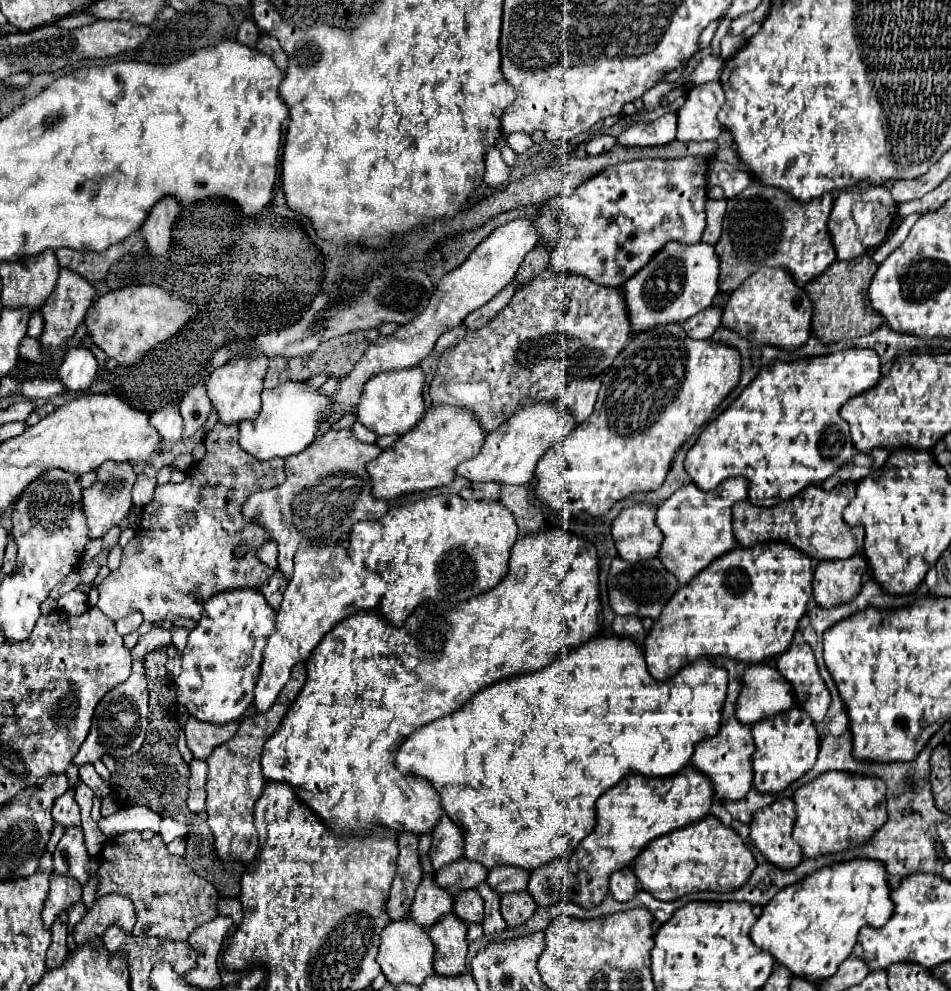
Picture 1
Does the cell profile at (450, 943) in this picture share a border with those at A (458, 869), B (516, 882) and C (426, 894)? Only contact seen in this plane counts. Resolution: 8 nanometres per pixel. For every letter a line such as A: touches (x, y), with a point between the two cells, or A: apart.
A: apart
B: apart
C: touches (439, 919)

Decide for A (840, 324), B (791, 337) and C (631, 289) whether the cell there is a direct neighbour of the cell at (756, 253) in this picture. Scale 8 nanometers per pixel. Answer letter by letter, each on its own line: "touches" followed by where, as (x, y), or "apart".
A: touches (819, 273)
B: touches (771, 266)
C: touches (719, 266)

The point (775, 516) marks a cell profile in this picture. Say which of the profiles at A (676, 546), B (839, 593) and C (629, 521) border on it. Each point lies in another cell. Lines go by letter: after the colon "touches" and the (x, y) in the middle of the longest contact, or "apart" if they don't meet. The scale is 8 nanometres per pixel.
A: touches (731, 520)
B: touches (841, 558)
C: apart

